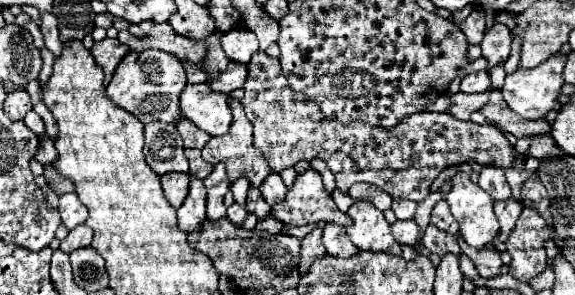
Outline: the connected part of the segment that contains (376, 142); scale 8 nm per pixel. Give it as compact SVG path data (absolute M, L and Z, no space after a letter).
M266 52L254 54L254 58L248 62L248 76L244 82L244 98L242 108L248 116L248 120L254 126L254 146L262 152L262 156L268 160L272 172L280 174L284 168L292 168L300 160L312 160L320 158L328 164L328 168L334 172L338 190L348 192L352 184L356 182L368 182L376 184L380 190L388 192L392 198L406 198L420 202L430 192L432 182L440 176L442 170L448 166L458 166L464 162L476 162L480 166L498 166L498 168L510 168L514 162L516 150L510 146L508 138L502 136L502 132L494 126L480 126L474 122L458 120L450 114L438 114L438 112L418 112L406 122L400 122L394 130L382 130L380 126L370 126L366 122L354 122L354 124L340 124L336 120L328 120L322 110L310 100L301 100L301 94L294 92L287 82L280 68L280 62L276 58L270 58Z

